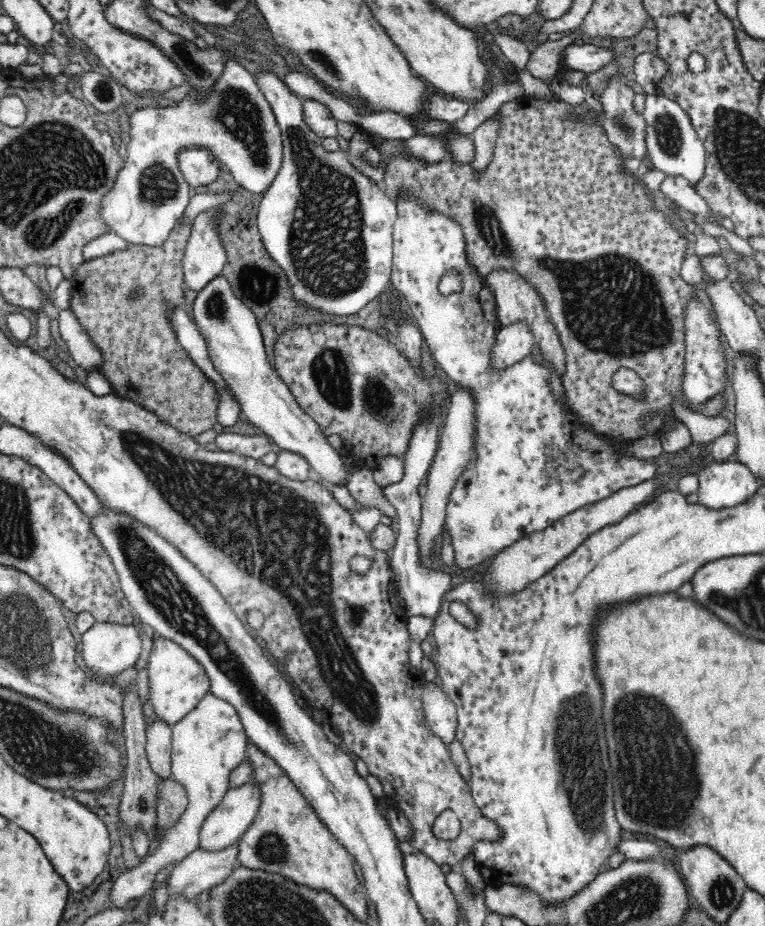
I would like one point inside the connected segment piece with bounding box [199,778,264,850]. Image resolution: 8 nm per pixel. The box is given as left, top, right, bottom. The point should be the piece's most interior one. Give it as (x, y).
(227, 823)

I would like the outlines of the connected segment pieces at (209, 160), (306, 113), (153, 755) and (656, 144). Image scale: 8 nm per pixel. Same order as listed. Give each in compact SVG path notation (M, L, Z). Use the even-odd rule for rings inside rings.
M184 147L176 160L186 183L196 189L216 181L220 174L219 159L208 149Z
M303 99L302 114L304 122L321 138L335 138L341 150L348 141L338 135L336 119L331 110L318 100Z
M157 715L150 724L145 725L147 759L155 774L164 779L171 779L172 722Z
M661 93L647 97L643 115L648 125L647 145L654 167L664 170L668 175L686 177L694 188L696 182L703 178L706 151L690 115L676 99L668 98L666 94Z

